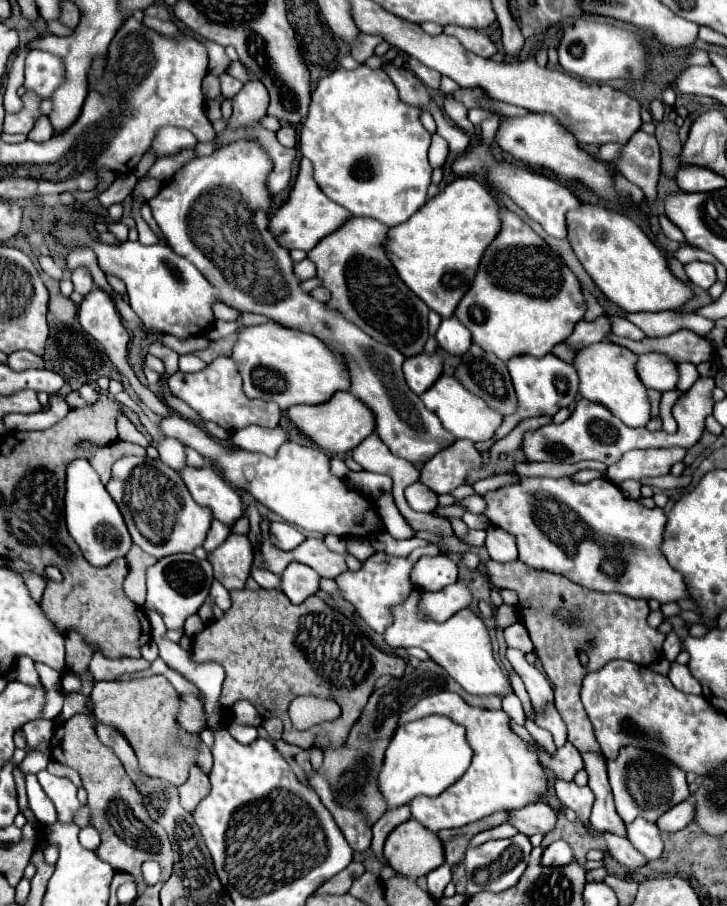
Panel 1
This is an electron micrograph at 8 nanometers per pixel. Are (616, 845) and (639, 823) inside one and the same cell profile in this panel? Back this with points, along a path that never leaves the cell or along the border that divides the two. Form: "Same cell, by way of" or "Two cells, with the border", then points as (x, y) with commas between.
Two cells, with the border (626, 836), (626, 838), (635, 846), (635, 849), (638, 849), (648, 860)

